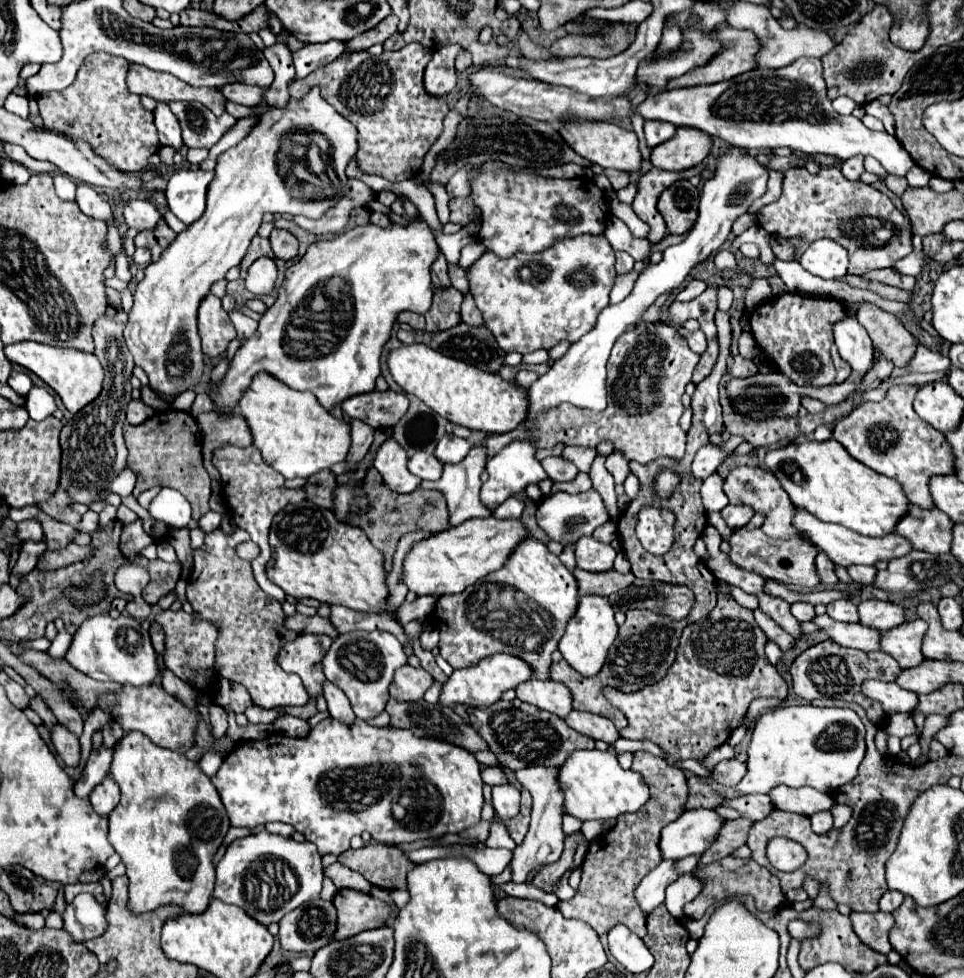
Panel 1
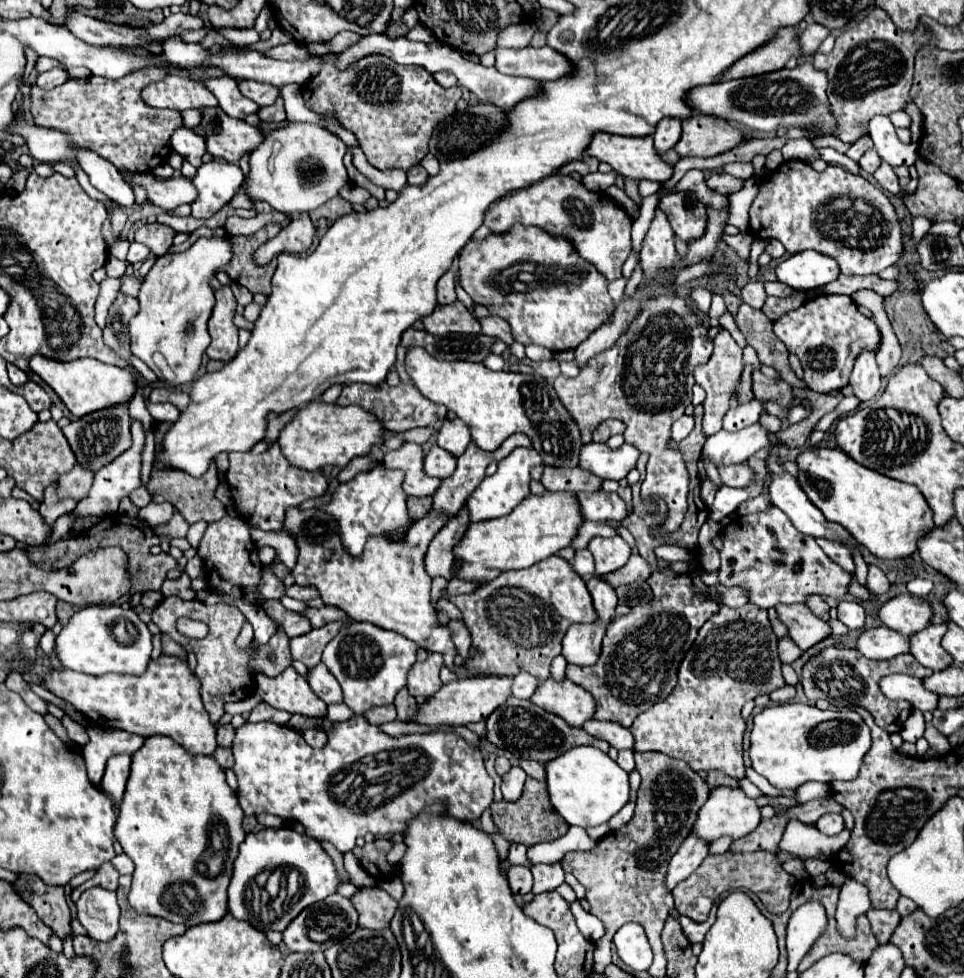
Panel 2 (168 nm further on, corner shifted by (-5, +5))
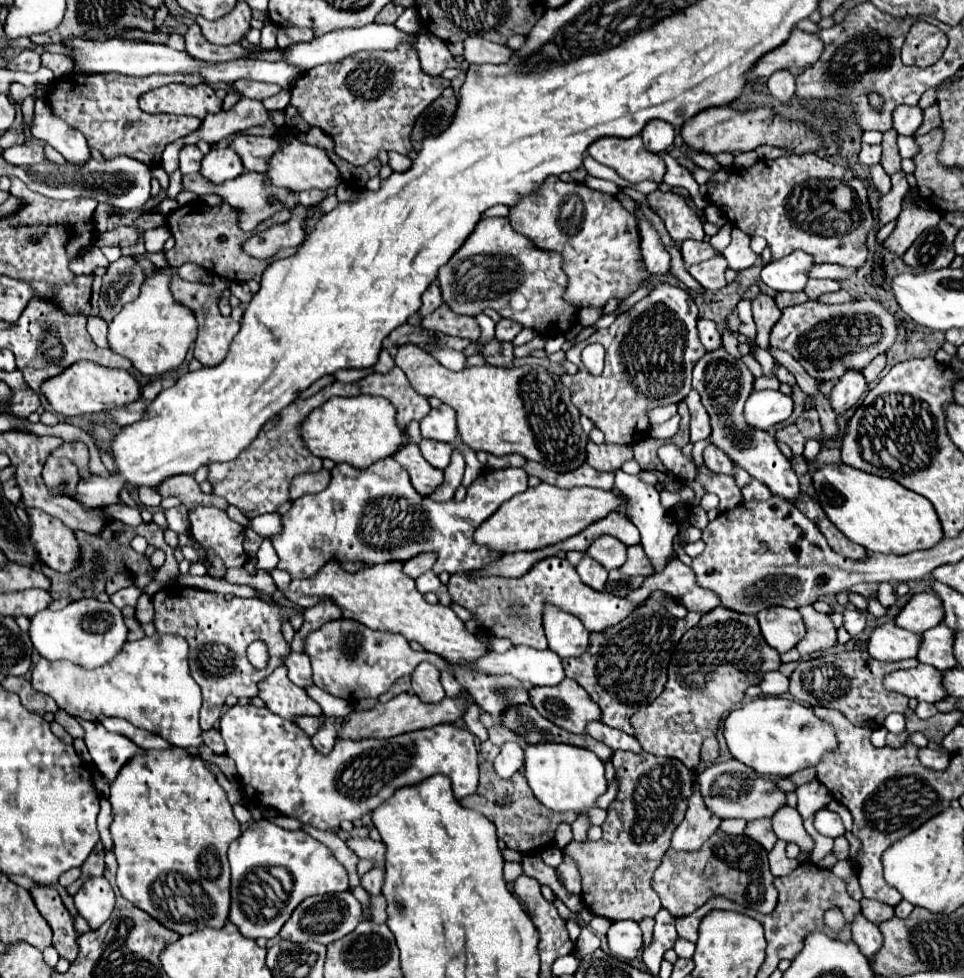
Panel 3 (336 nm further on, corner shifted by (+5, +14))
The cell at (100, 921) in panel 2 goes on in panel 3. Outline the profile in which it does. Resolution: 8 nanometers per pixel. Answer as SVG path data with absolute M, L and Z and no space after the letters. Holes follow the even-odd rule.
M96 877L86 881L80 891L74 895L78 913L90 923L92 929L98 929L114 911L114 889L106 877Z

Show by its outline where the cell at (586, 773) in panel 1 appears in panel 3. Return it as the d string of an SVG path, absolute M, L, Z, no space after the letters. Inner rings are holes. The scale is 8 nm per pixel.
M538 743L526 745L524 757L524 775L534 797L552 811L584 813L584 809L594 807L594 801L606 791L604 763L588 749L560 743Z

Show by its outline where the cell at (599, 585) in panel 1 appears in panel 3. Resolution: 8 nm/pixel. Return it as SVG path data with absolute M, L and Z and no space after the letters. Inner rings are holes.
M634 545L628 547L628 559L626 563L620 567L620 571L624 575L642 575L642 577L650 577L654 573L654 567L650 565L650 559L646 557L642 545Z

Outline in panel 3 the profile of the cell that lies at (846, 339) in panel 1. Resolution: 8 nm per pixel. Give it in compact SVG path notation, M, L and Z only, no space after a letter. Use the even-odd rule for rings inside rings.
M848 371L834 385L830 393L830 407L836 415L844 415L850 407L856 407L862 401L866 389L868 385L864 375L860 371Z

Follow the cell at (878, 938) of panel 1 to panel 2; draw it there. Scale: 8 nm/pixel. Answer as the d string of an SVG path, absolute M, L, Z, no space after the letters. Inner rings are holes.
M870 908L866 912L866 916L870 920L870 926L872 926L872 932L874 932L878 944L888 944L894 928L900 922L900 914L896 910L876 910L876 908Z

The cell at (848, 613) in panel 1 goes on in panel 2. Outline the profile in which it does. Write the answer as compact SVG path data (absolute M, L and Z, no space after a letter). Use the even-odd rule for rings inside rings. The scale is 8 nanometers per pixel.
M840 600L838 602L838 620L844 622L850 630L862 630L866 622L864 608L856 600Z

